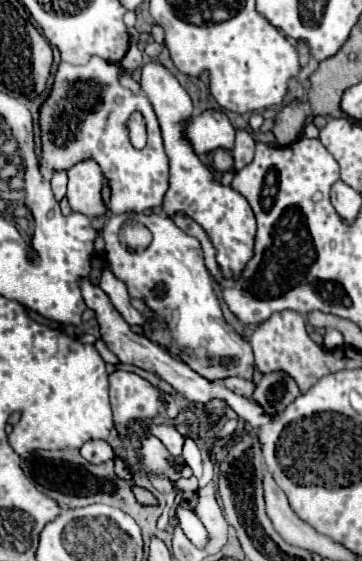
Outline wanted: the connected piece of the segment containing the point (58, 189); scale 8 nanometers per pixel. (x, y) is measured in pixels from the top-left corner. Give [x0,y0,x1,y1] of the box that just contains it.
[51,171,67,201]

